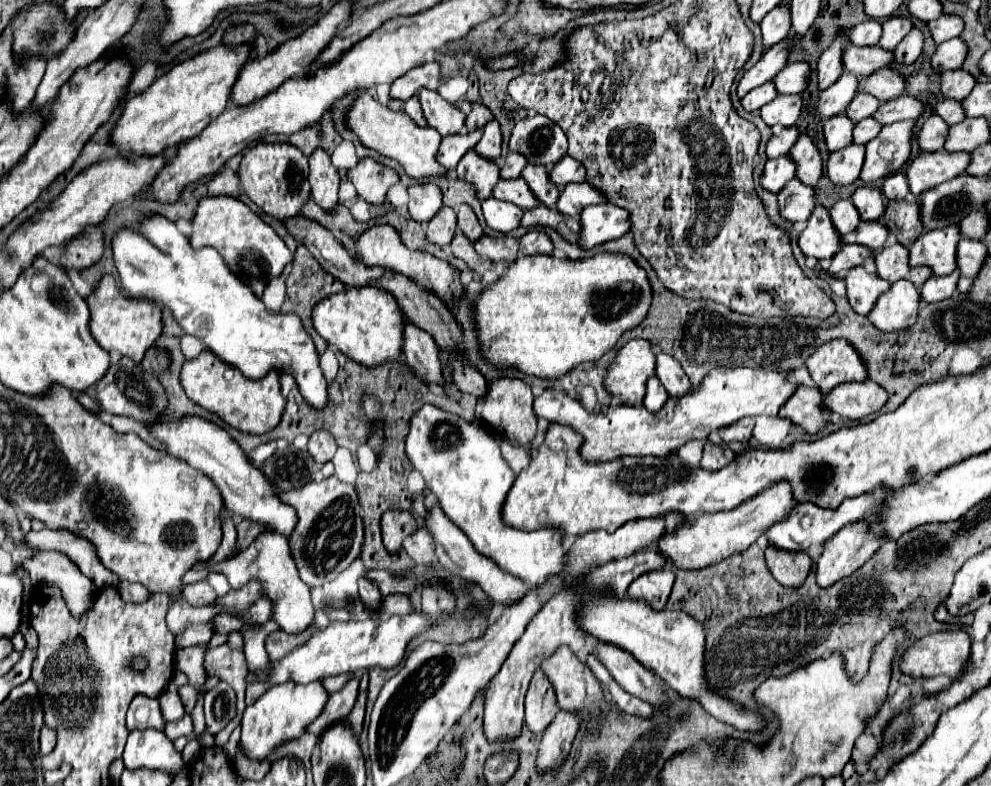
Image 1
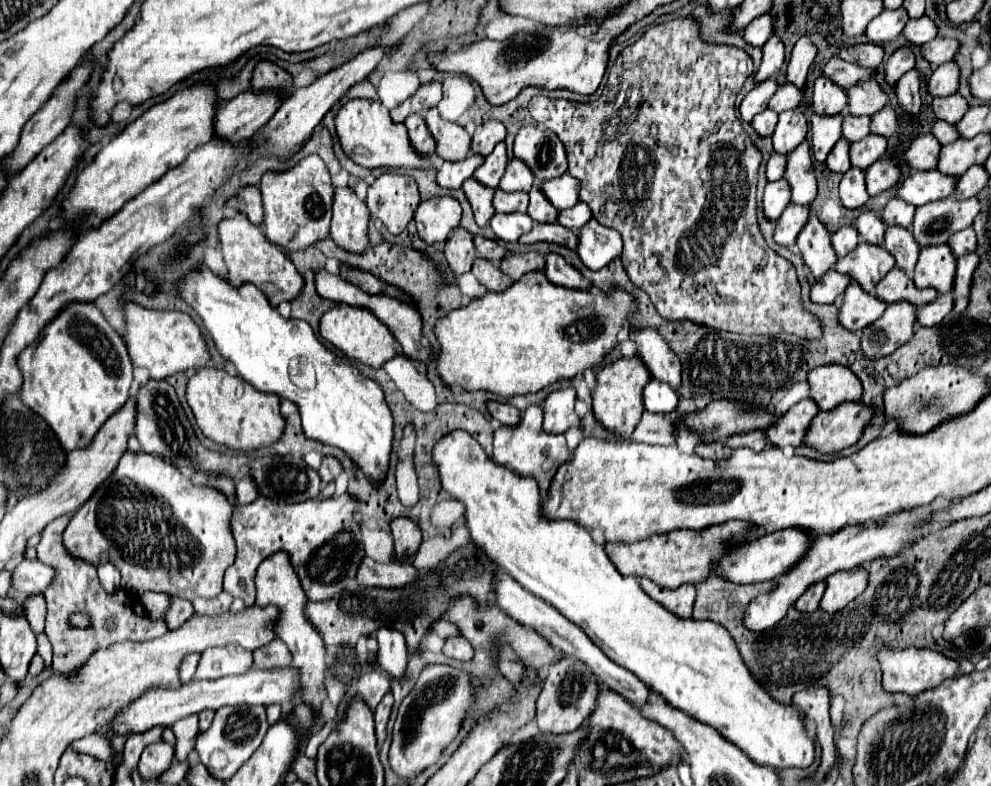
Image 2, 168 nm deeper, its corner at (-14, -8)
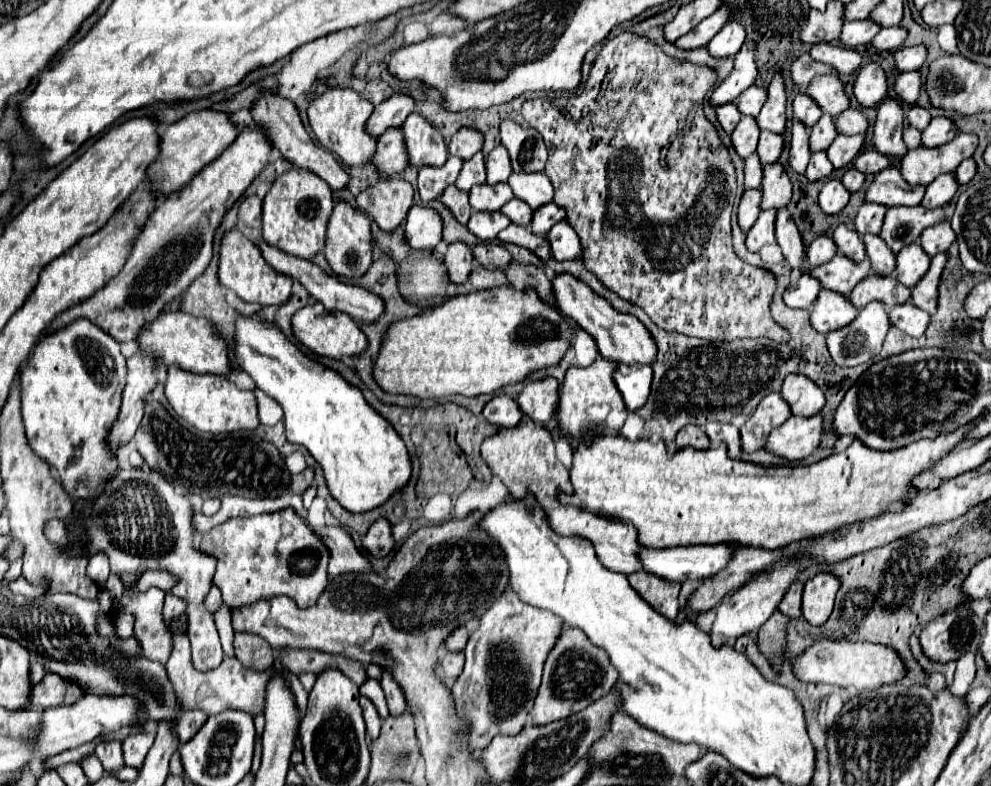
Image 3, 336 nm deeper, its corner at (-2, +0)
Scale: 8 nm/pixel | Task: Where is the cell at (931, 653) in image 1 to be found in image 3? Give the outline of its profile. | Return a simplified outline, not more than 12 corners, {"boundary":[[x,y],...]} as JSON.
{"boundary":[[822,640],[794,660],[802,682],[862,692],[908,670],[892,646]]}

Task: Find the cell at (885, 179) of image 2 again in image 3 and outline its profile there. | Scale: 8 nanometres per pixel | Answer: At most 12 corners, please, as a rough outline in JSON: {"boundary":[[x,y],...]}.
{"boundary":[[846,170],[842,176],[850,192],[860,190],[866,182],[866,174],[856,170]]}

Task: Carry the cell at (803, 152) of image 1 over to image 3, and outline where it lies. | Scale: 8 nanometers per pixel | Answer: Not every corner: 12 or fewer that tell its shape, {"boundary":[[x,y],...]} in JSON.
{"boundary":[[780,160],[764,166],[762,210],[784,208],[792,180]]}

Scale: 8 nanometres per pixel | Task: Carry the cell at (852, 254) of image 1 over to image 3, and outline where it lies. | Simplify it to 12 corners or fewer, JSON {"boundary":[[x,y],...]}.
{"boundary":[[808,272],[794,280],[784,302],[790,308],[812,308],[820,282]]}

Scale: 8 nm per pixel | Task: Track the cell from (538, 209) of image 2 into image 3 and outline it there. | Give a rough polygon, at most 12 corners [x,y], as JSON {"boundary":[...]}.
{"boundary":[[512,198],[502,212],[522,226],[532,224],[534,210]]}

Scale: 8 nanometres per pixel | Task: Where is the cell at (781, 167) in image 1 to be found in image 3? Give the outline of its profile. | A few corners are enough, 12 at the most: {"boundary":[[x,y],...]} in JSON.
{"boundary":[[760,188],[746,190],[738,208],[742,230],[750,230],[760,214]]}

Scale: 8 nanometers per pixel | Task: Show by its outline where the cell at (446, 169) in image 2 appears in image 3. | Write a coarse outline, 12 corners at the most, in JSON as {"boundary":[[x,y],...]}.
{"boundary":[[462,158],[426,166],[418,174],[422,202],[442,196],[456,182]]}

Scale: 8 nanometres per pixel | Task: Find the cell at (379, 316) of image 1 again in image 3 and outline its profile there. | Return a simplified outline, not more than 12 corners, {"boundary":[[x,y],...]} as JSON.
{"boundary":[[314,304],[292,316],[298,340],[340,360],[368,348],[346,312],[314,316]]}

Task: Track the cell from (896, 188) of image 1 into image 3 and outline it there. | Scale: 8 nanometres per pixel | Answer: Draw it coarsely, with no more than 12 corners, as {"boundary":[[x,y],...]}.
{"boundary":[[864,204],[854,220],[860,234],[880,234],[884,204]]}

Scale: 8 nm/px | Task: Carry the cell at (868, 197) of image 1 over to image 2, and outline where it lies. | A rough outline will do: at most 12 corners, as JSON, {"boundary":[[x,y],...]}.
{"boundary":[[864,212],[854,228],[868,244],[882,246],[886,224]]}

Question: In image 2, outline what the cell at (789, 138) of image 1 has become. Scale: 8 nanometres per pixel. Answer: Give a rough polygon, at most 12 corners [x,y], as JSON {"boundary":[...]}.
{"boundary":[[772,154],[766,164],[766,180],[780,180],[786,156]]}

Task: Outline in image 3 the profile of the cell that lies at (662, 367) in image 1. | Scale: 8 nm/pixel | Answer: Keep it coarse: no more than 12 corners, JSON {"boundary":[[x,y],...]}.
{"boundary":[[552,278],[560,312],[596,338],[604,358],[652,364],[658,346],[636,316],[588,284]]}

